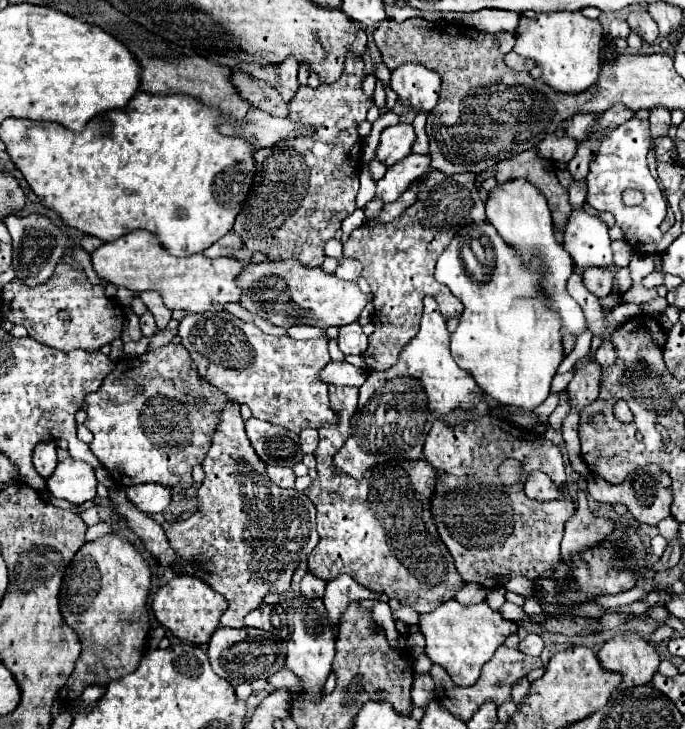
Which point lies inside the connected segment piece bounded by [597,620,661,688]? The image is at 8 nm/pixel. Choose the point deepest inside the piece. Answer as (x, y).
(628, 652)

